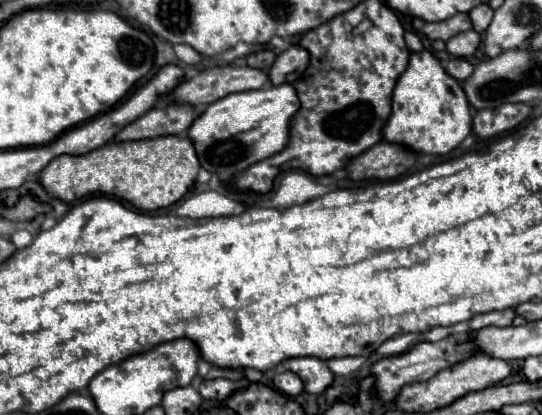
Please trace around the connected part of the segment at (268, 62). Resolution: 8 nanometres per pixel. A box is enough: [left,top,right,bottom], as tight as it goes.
[246,50,276,72]

